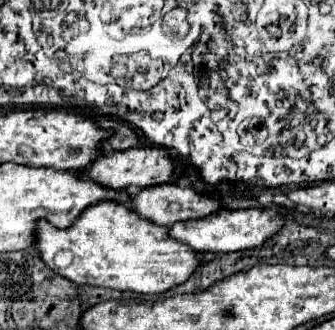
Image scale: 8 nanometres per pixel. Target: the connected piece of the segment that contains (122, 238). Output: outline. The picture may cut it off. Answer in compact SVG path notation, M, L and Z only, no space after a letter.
M103 200L87 206L69 228L55 228L51 222L35 222L35 250L49 268L75 282L141 294L159 294L181 282L205 260L187 244L171 240L167 228L137 216L125 204Z

